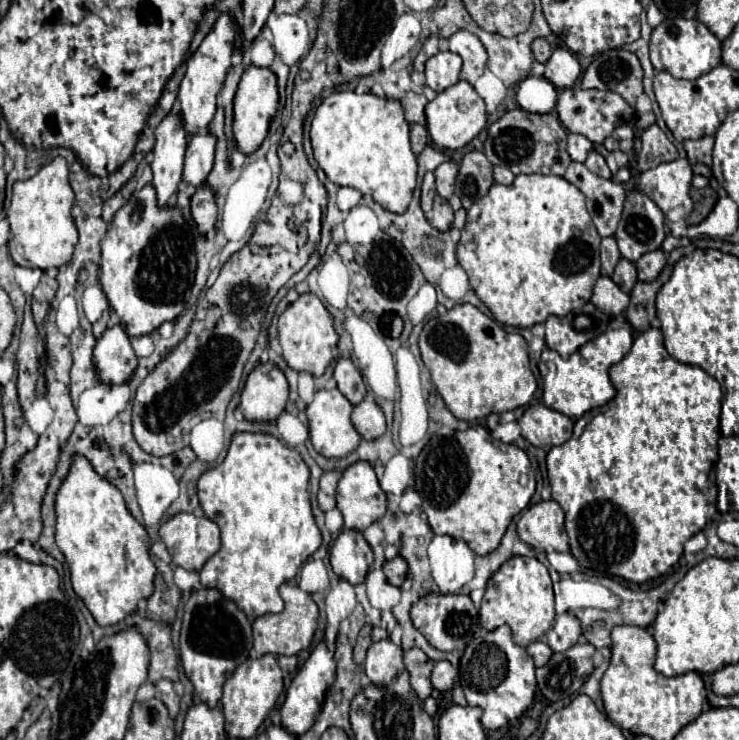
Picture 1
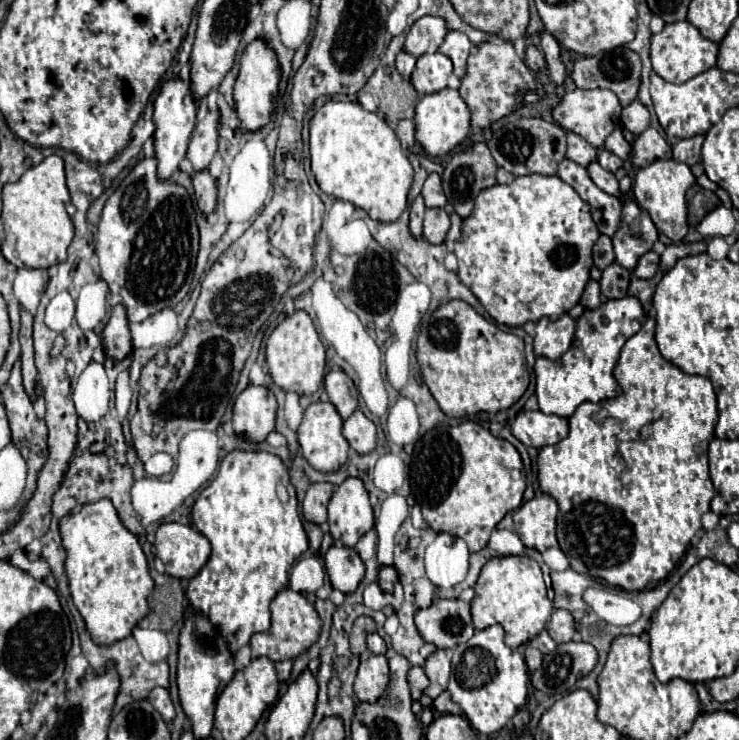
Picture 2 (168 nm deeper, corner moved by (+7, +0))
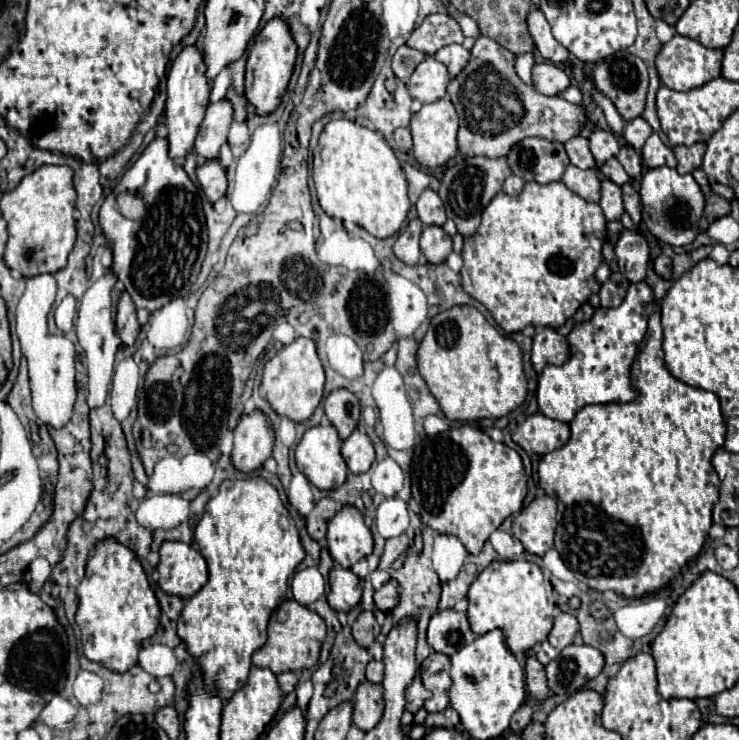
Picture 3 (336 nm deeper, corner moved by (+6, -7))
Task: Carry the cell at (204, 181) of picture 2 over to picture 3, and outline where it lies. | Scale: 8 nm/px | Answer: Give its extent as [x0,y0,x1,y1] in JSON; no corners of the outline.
[197,159,227,203]

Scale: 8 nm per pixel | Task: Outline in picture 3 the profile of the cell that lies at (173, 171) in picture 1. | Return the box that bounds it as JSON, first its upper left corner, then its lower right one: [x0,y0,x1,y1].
[165,45,211,157]

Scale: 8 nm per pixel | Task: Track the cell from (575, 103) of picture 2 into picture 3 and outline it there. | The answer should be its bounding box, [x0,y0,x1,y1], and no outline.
[589,131,619,167]

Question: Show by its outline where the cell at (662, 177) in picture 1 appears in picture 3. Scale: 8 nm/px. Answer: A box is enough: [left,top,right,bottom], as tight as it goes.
[641,167,705,247]

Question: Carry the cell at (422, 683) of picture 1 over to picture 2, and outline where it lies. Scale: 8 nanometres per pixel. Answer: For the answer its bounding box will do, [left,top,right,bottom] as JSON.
[408,666,428,700]

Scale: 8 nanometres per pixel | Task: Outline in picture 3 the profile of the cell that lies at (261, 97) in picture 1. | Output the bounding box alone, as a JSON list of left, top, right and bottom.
[245,17,297,115]

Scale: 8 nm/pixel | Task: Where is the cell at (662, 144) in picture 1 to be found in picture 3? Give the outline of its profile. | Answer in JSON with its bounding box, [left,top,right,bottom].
[643,135,677,169]

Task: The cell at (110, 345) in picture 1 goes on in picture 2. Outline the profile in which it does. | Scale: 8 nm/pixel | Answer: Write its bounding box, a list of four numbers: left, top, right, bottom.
[102,304,132,362]

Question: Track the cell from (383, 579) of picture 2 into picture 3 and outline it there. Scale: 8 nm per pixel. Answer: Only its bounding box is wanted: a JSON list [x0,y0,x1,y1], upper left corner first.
[375,581,399,613]

